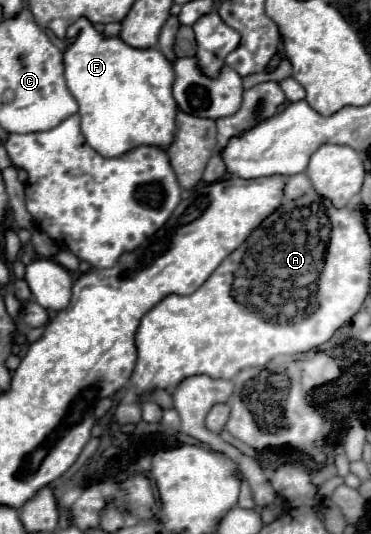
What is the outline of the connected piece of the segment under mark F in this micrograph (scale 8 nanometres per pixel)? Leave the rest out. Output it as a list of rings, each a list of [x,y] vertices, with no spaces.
[[[81,17],[77,23],[73,23],[67,31],[67,37],[75,37],[75,43],[67,47],[65,51],[65,79],[67,87],[73,93],[75,101],[79,103],[79,115],[81,115],[81,131],[85,141],[99,151],[99,155],[107,159],[115,159],[119,155],[125,155],[127,151],[151,145],[167,151],[173,139],[175,131],[175,115],[177,105],[171,95],[171,87],[175,81],[175,73],[171,63],[165,59],[165,55],[159,49],[133,49],[125,45],[119,37],[107,39],[103,33],[95,31],[95,27]]]

